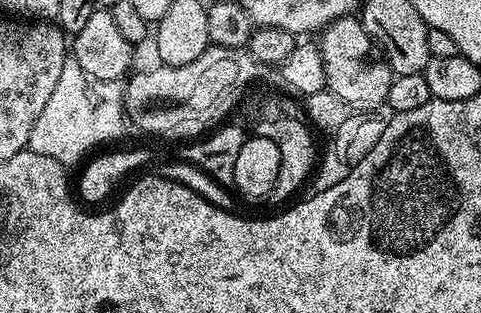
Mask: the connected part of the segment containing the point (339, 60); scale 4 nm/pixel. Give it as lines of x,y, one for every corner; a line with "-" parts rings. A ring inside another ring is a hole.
339,18
336,22
329,23
317,38
317,45
323,57
323,67
327,77
326,89
332,90
351,108
382,107
389,96
393,77
391,68
382,60
374,62
371,59
372,47
370,45
367,47
362,46
359,42
351,42
347,46
347,24
349,24
347,18

